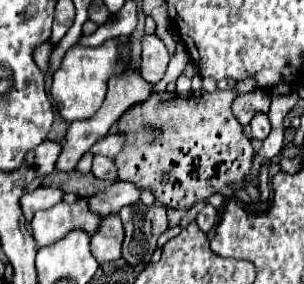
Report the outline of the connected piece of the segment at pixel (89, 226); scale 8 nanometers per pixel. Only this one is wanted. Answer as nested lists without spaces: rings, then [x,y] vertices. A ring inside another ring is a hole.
[[[78,199],[72,205],[68,203],[56,203],[50,209],[38,211],[30,223],[32,235],[38,243],[38,247],[46,247],[58,239],[62,239],[72,229],[84,229],[90,235],[96,233],[96,229],[102,223],[102,215],[94,215],[88,209],[88,199]]]

